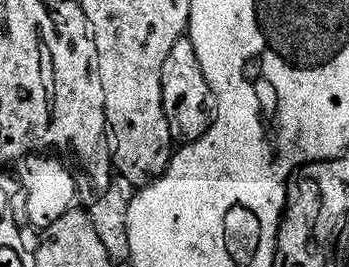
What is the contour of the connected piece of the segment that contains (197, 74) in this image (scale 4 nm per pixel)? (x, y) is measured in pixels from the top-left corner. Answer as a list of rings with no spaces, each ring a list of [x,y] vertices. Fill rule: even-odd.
[[[189,38],[178,40],[173,50],[169,50],[169,58],[165,58],[165,66],[161,70],[161,86],[163,87],[163,109],[165,118],[169,122],[172,141],[182,146],[205,138],[219,107],[217,98],[211,93],[211,87],[205,78],[205,70],[201,70],[197,50],[193,50],[193,42]]]

